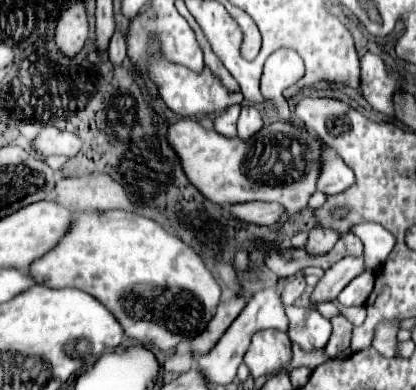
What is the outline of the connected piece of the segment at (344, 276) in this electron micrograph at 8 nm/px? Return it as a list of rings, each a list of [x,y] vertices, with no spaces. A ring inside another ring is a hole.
[[[343,258],[337,264],[333,264],[329,270],[325,270],[325,274],[319,278],[315,290],[311,292],[311,304],[317,306],[321,302],[335,302],[339,292],[361,272],[365,270],[363,258]]]

